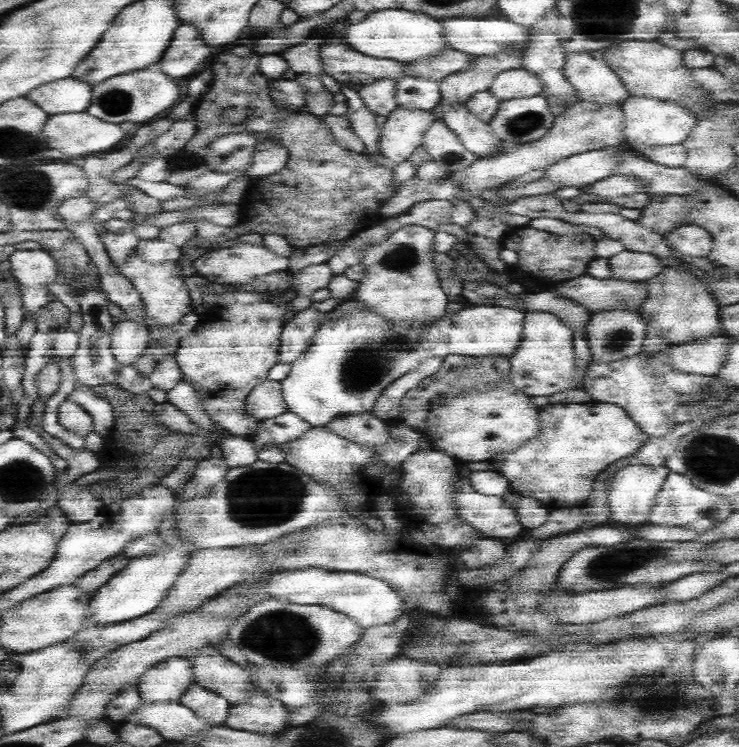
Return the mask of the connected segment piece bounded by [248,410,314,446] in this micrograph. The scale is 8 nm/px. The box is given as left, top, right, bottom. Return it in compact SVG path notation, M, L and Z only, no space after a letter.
M288 410L276 418L260 420L256 434L248 436L248 440L254 444L262 444L262 446L266 446L266 444L282 446L282 444L288 444L288 442L302 438L312 428L314 426L310 422L302 420L298 414Z

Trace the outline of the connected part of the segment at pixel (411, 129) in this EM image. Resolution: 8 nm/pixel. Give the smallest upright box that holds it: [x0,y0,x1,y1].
[380,108,436,164]

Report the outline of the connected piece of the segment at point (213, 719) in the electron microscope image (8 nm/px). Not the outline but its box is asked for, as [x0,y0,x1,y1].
[178,686,230,726]

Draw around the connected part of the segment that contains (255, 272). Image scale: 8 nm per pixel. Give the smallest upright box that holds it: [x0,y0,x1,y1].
[196,242,290,286]

